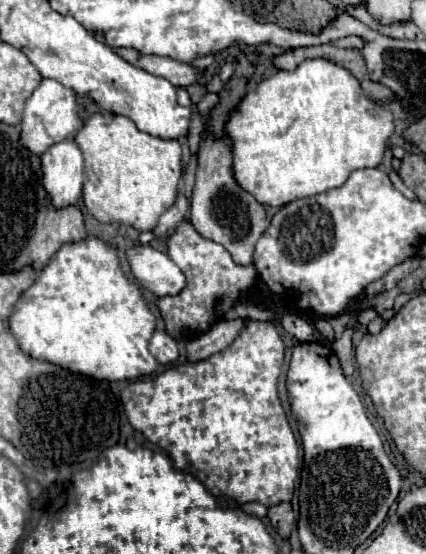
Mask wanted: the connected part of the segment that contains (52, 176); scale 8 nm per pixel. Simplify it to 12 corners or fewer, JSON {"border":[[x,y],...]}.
{"border":[[67,138],[43,156],[43,188],[55,208],[79,204],[83,154]]}

